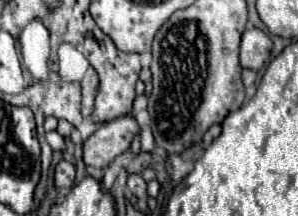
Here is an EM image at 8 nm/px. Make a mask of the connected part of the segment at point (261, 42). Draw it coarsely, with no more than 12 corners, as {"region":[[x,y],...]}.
{"region":[[254,27],[242,33],[240,65],[260,71],[272,51],[270,37]]}

